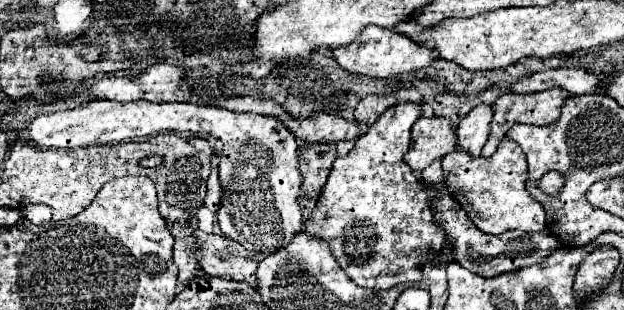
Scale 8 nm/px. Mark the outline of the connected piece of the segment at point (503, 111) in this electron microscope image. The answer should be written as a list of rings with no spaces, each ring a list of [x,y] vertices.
[[[550,88],[550,90],[544,90],[544,92],[536,92],[536,94],[514,94],[514,92],[508,92],[504,96],[500,96],[492,108],[494,108],[494,116],[492,116],[492,124],[490,124],[490,136],[488,136],[488,142],[484,144],[482,148],[482,156],[492,156],[494,150],[498,148],[500,140],[504,138],[504,134],[510,130],[512,124],[516,122],[524,122],[524,124],[536,124],[536,126],[546,126],[550,122],[554,122],[558,116],[560,116],[560,108],[564,104],[564,100],[568,98],[570,94],[562,88]]]

